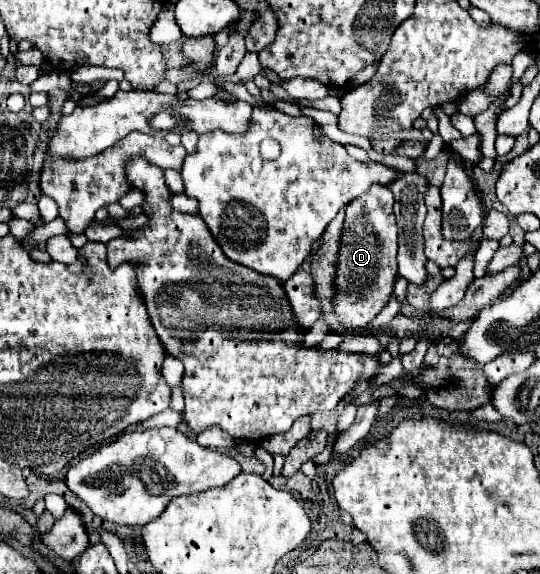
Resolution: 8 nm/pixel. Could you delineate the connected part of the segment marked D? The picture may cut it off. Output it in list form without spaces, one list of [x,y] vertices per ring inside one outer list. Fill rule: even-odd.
[[[370,186],[368,192],[354,198],[346,206],[346,218],[340,236],[336,260],[336,294],[332,296],[332,310],[338,314],[346,330],[364,328],[390,302],[396,282],[396,250],[398,228],[392,212],[394,196],[388,186]]]

